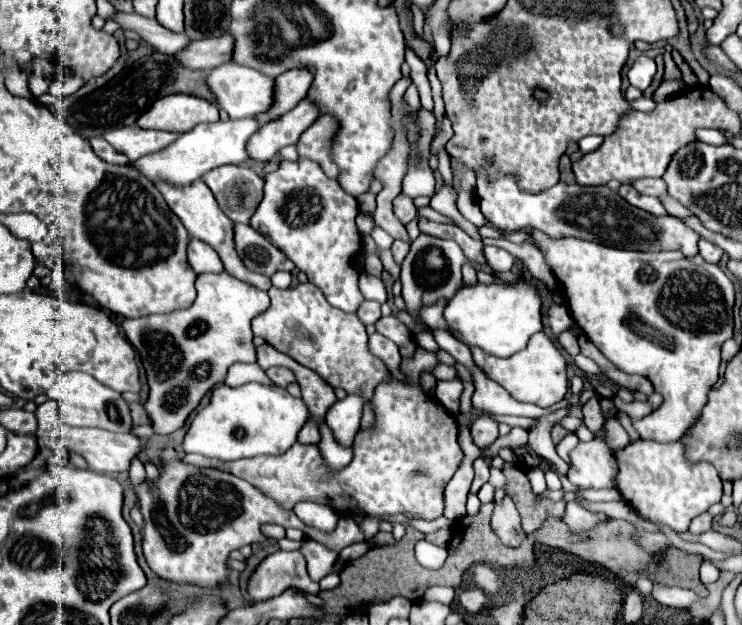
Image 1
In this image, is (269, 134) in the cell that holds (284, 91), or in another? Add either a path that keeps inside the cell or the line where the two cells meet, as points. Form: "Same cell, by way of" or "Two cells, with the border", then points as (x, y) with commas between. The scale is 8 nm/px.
Two cells, with the border (260, 127), (284, 116), (289, 110), (295, 108), (301, 100), (306, 99)

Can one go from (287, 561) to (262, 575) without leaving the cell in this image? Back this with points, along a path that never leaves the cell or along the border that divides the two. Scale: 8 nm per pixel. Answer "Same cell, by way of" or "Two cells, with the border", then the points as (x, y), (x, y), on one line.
Same cell, by way of (262, 568)

